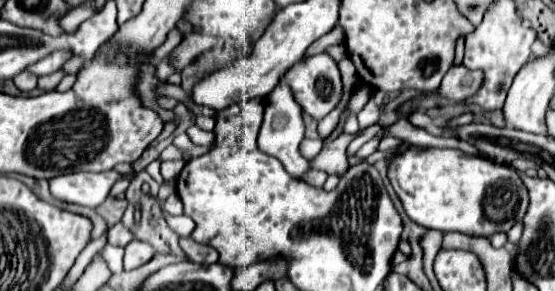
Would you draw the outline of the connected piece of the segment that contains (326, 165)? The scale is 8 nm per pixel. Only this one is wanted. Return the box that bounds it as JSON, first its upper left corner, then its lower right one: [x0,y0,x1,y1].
[311,131,361,176]

